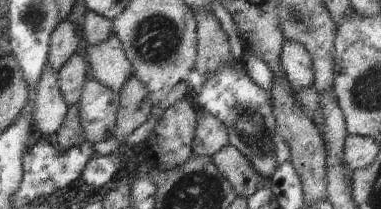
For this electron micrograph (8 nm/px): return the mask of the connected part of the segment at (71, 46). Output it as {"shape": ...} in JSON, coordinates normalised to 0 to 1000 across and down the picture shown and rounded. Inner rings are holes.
{"shape":[[[176,86],[155,105],[136,153],[126,239],[126,311],[150,344],[207,234],[207,163],[197,158],[199,129]]]}

